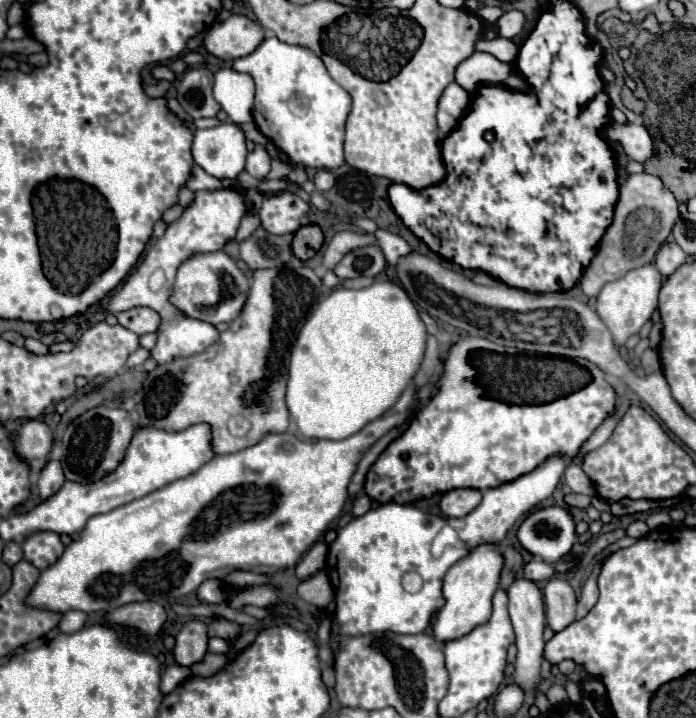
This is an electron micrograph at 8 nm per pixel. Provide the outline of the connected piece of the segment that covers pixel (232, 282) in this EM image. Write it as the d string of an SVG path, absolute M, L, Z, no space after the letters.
M209 252L209 254L193 254L187 262L183 262L177 270L175 286L171 302L187 316L199 318L211 324L231 322L243 310L247 302L249 280L237 268L235 260L231 260L225 252Z

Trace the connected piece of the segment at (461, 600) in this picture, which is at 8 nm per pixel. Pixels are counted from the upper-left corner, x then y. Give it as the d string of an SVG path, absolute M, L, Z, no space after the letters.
M485 542L471 548L467 556L463 556L455 566L449 568L445 576L445 584L443 584L445 606L437 612L433 622L435 640L449 642L449 640L461 638L467 632L471 632L475 626L485 624L489 620L491 598L499 586L501 570L503 570L503 554L499 550L499 544L495 542Z

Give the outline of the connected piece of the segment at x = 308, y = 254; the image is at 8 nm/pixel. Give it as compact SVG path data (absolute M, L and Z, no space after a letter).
M307 224L307 226L301 226L295 236L293 236L293 242L291 242L291 248L293 248L293 254L299 258L299 260L309 260L313 258L319 248L323 246L323 232L319 226L315 224Z

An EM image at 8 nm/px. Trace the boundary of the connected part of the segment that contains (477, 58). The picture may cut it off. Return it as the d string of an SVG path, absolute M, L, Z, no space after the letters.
M473 52L455 70L455 82L467 92L475 92L479 84L505 84L517 90L525 90L523 78L513 70L511 64L497 60L489 52Z

